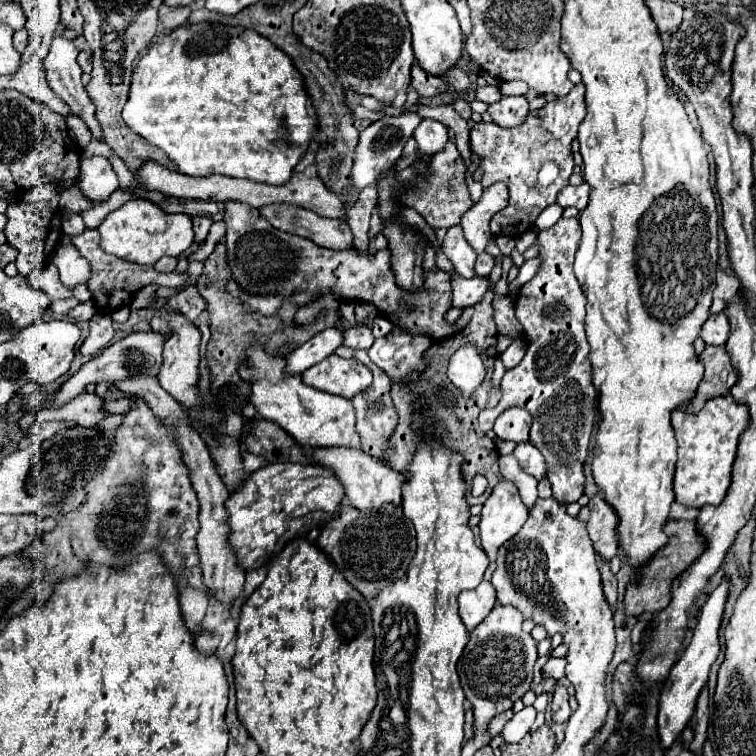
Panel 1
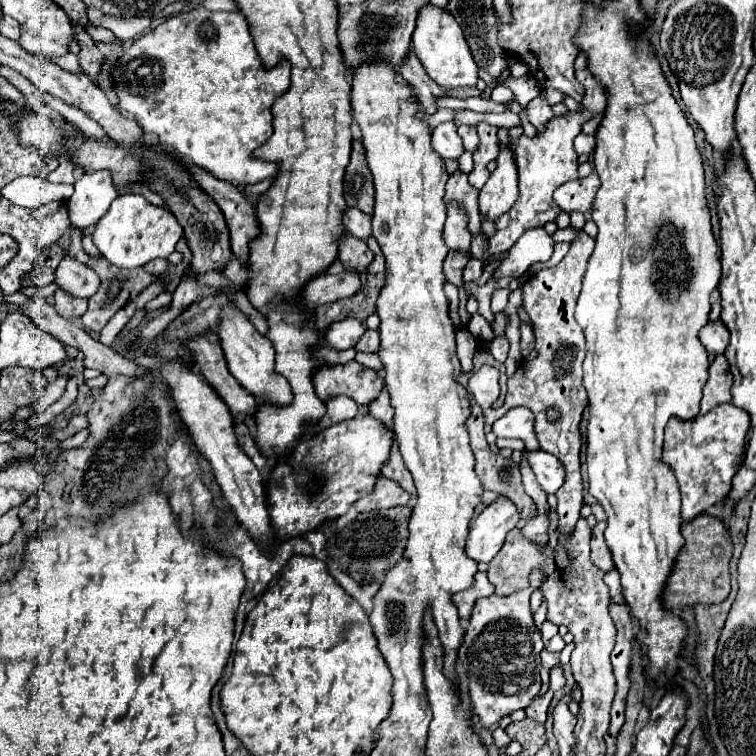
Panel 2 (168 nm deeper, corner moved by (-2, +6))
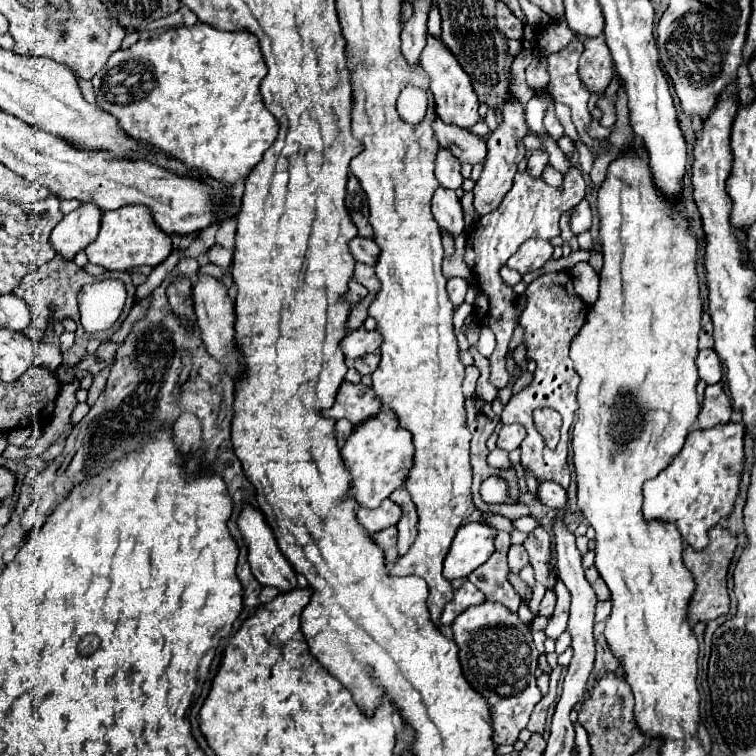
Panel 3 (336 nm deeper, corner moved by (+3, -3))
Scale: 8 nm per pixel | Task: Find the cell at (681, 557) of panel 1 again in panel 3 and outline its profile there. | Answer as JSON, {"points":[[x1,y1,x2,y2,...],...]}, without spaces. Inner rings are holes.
{"points":[[715,526,709,530,709,546,707,550,695,552,693,548,685,548,683,552,683,564,691,570,695,578,695,594,689,602,689,620,691,622,709,622,719,616,725,616,729,612,729,596,727,596,727,568,733,560,737,538,723,526]]}

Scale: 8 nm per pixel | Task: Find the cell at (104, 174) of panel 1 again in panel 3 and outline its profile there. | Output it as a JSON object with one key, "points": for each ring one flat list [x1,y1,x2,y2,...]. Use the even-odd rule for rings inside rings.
{"points":[[81,204,75,212,67,214,51,232,51,246,57,256,73,260,81,250,95,242,101,222,101,210,95,204]]}

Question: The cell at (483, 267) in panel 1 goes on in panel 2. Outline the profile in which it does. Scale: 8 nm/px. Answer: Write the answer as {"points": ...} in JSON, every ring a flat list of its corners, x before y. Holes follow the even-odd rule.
{"points":[[470,257,468,265,466,265,466,271,464,271,464,281,472,281,472,279,478,279,484,271,484,261,476,259,476,257]]}

